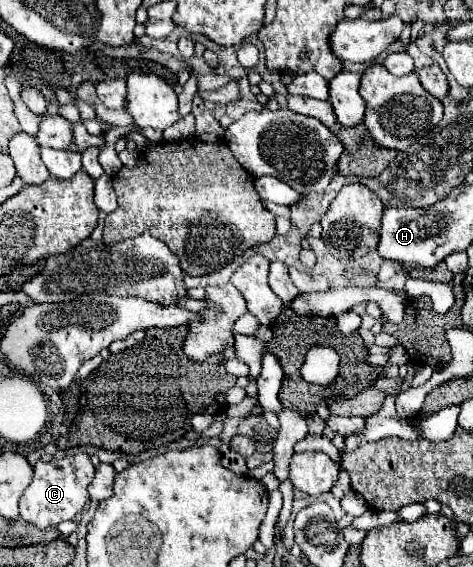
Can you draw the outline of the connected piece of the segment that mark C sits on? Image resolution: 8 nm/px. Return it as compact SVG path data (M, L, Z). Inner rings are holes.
M84 452L60 460L54 458L50 462L38 460L34 464L34 480L20 496L20 516L38 528L50 528L50 526L58 526L64 520L72 520L90 500L86 488L94 478L94 470L96 468L90 456Z

